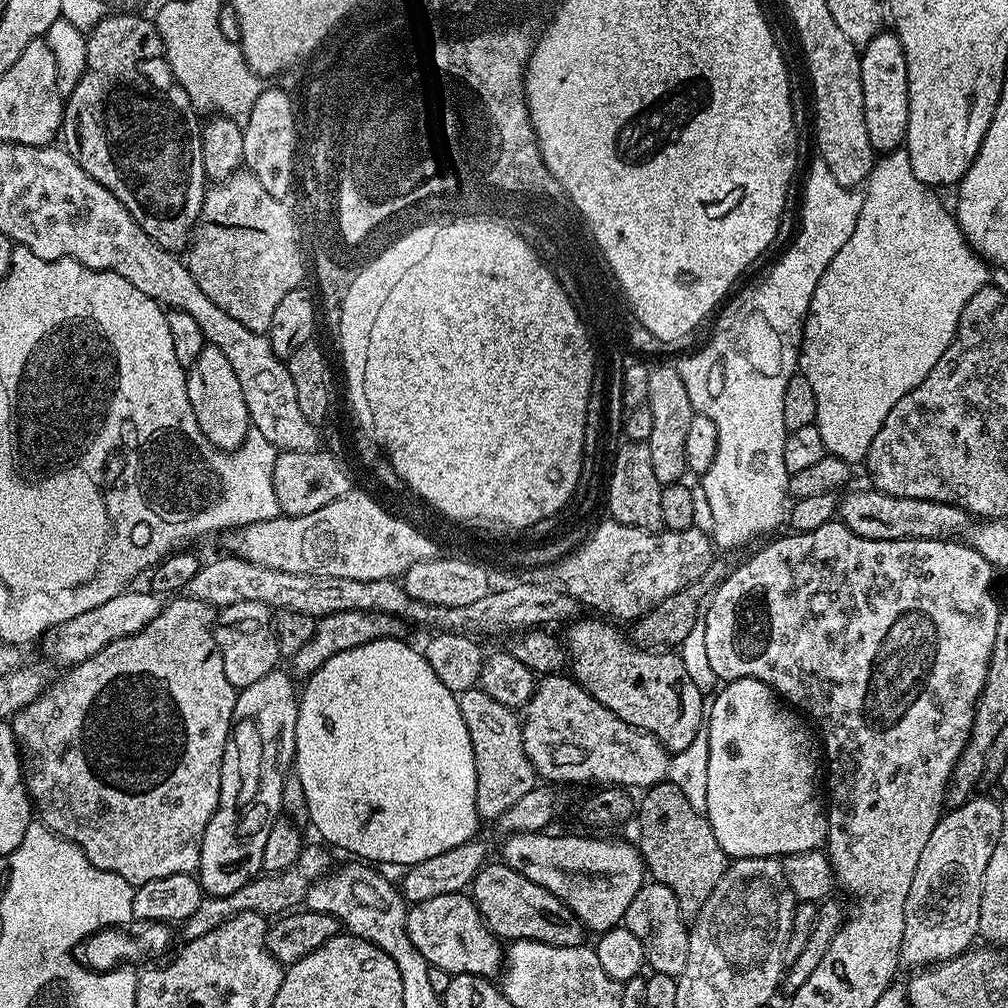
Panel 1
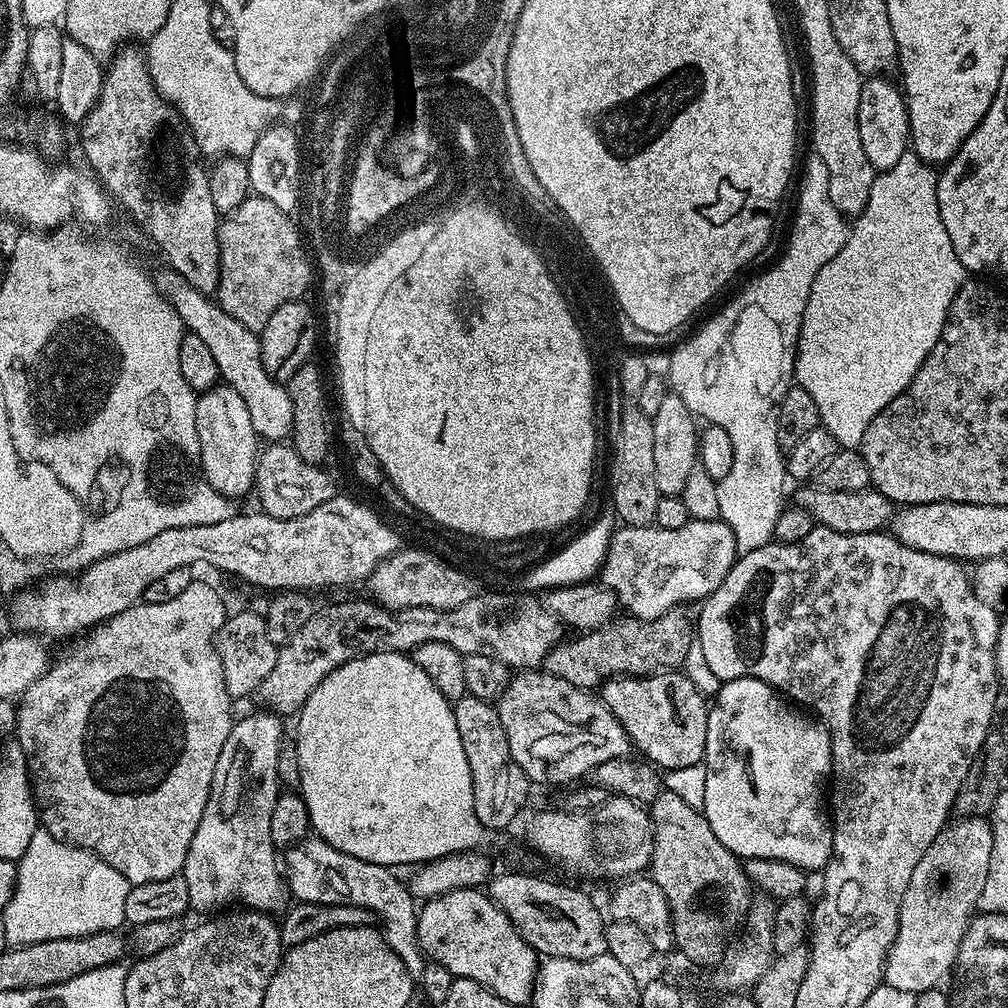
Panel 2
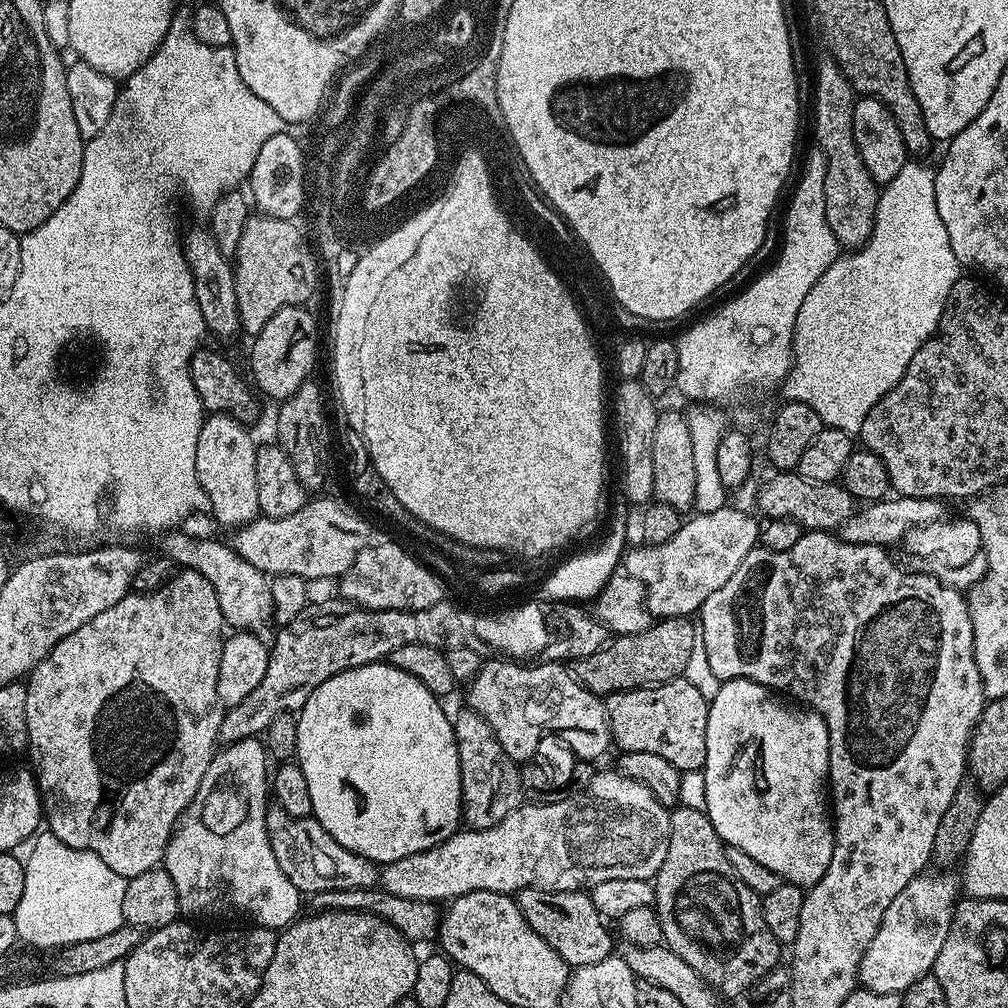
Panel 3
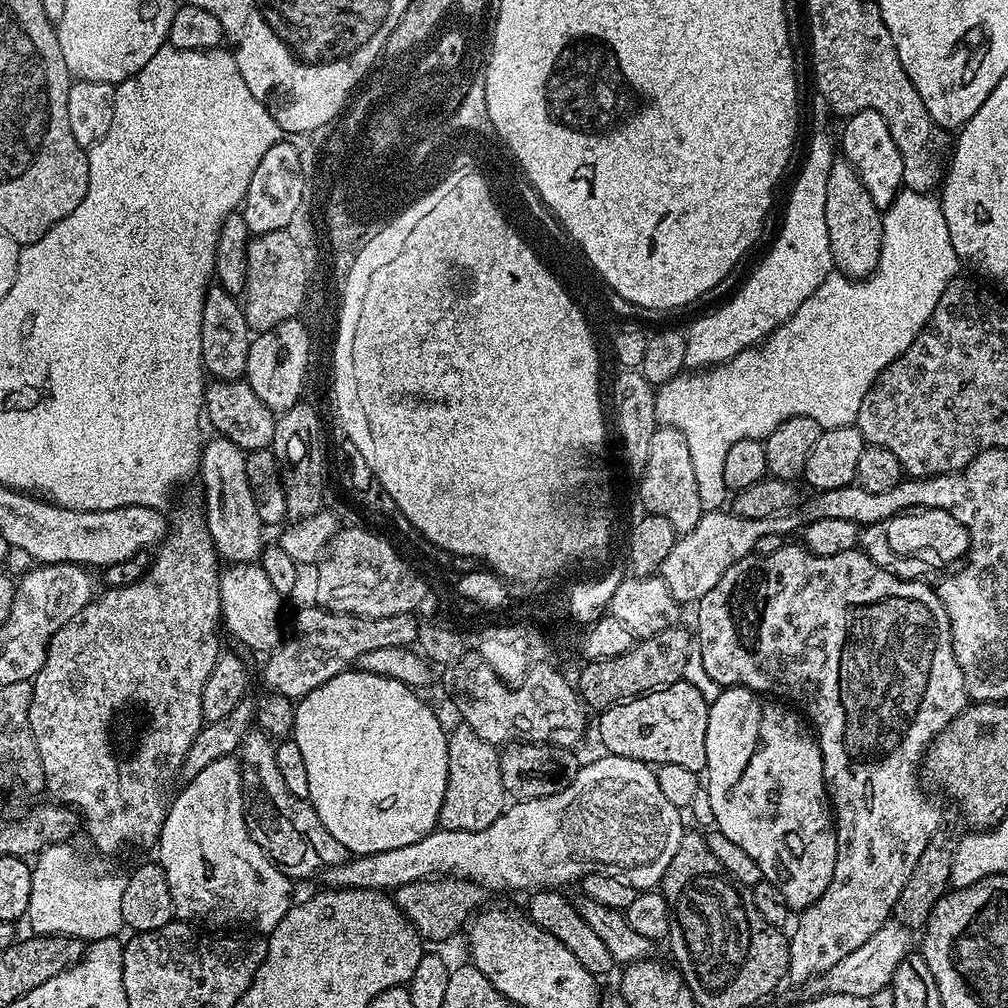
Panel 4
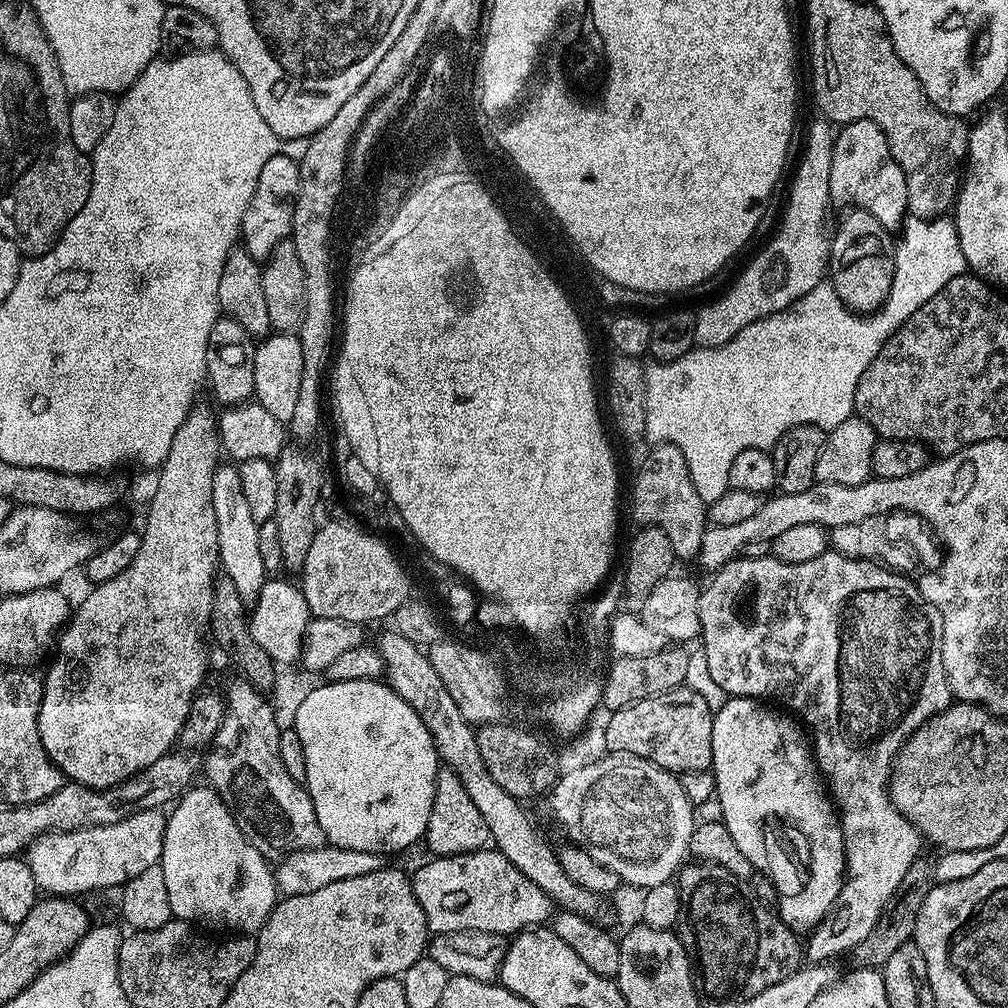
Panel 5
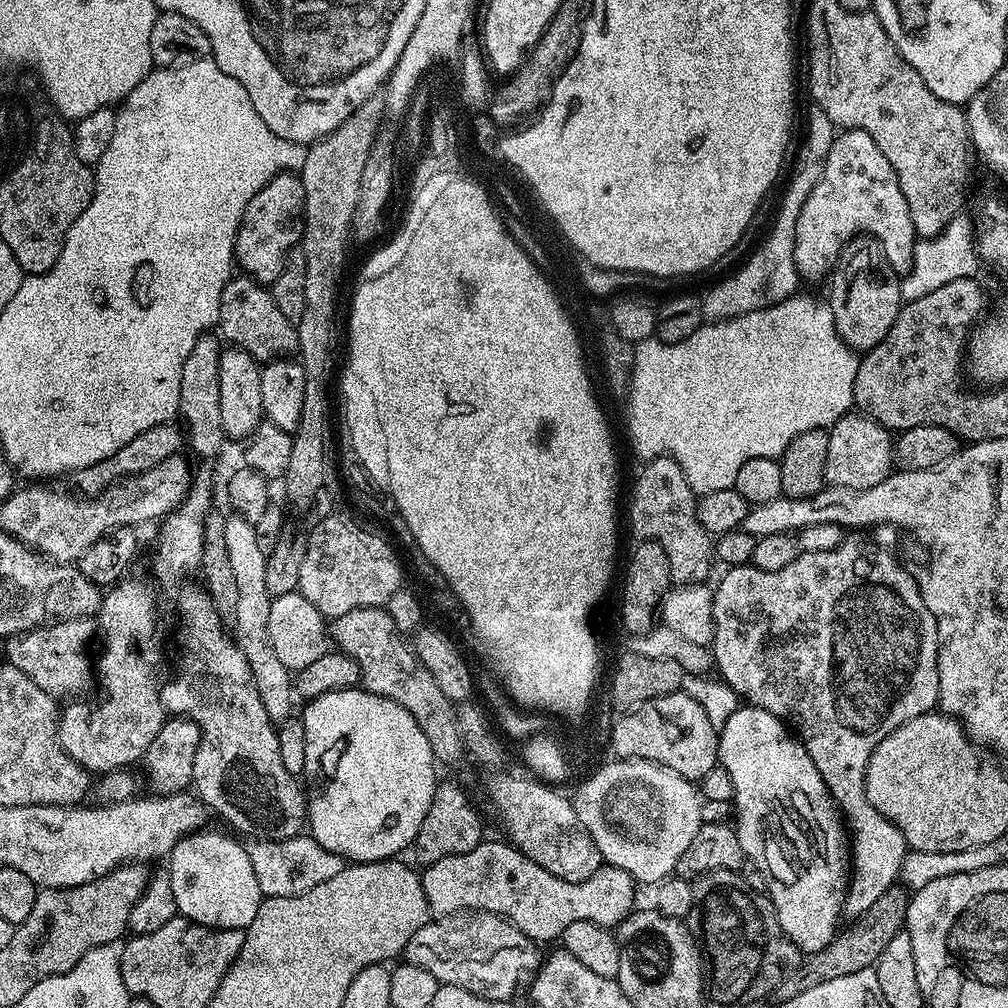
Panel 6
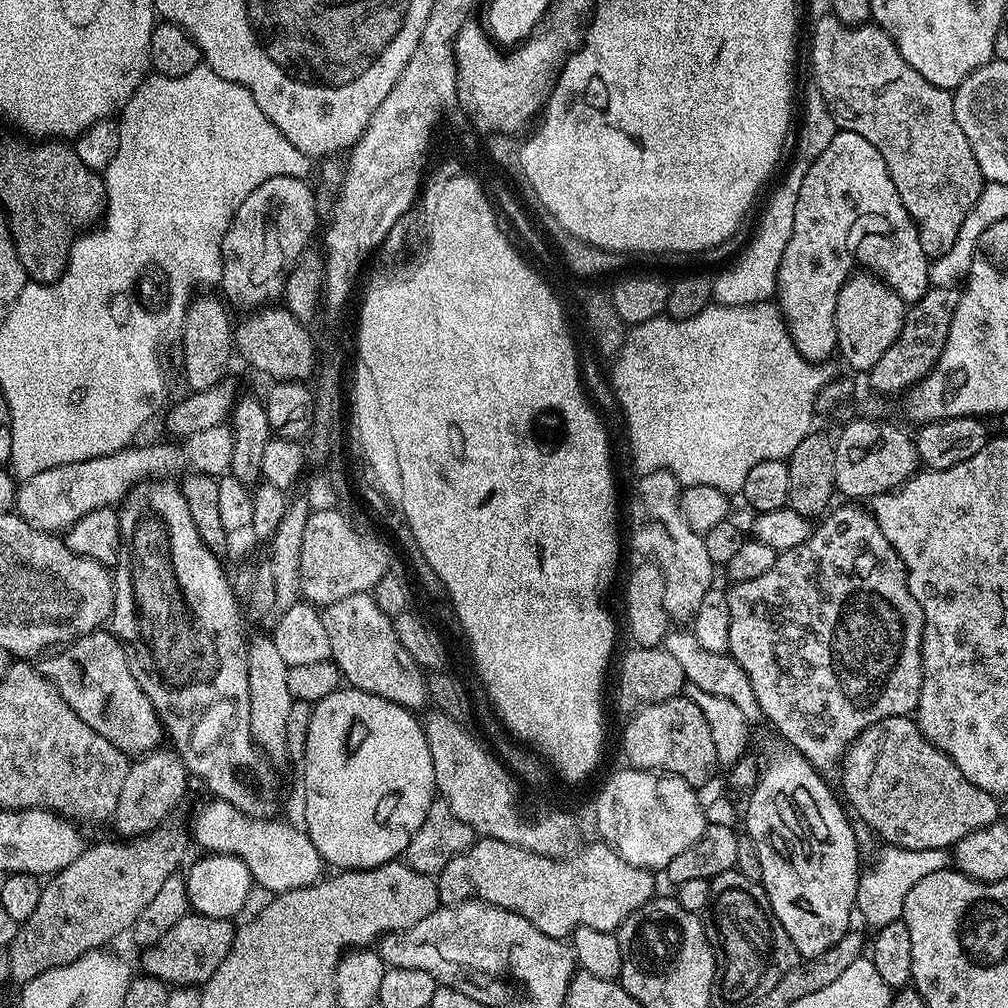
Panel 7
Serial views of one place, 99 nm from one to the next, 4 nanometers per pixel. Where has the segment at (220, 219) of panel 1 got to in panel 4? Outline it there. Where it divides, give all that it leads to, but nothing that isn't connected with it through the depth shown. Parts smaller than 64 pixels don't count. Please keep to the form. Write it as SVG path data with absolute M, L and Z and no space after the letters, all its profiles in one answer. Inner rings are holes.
M262 232L253 235L248 242L248 265L242 303L246 322L253 333L274 330L287 320L296 319L293 312L299 308L304 292L304 264L292 243L283 232Z

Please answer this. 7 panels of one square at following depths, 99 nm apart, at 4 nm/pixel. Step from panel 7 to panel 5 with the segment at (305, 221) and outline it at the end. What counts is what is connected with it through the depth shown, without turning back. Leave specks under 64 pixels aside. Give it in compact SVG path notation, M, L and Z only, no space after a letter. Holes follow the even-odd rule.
M287 154L270 158L266 166L262 166L262 174L258 174L258 186L254 190L254 198L250 198L250 206L246 206L246 214L240 223L242 246L254 259L267 260L270 253L278 246L278 242L289 239L294 222L294 206L296 195L300 190L300 165Z

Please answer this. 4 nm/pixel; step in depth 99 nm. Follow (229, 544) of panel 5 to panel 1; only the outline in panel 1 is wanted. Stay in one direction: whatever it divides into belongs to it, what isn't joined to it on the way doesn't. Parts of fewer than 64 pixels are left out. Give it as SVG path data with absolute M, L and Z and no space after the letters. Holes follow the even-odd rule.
M205 346L196 356L196 361L186 372L186 394L190 398L190 406L194 410L194 418L206 434L206 438L215 448L229 454L235 453L236 447L250 436L250 421L246 410L246 398L242 398L242 386L238 386L238 378L230 362L220 350Z

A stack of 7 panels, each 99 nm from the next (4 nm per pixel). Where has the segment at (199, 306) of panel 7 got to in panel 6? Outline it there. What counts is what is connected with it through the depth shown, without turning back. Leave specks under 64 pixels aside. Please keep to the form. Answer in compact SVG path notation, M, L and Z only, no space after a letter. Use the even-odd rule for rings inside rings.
M212 334L200 336L194 350L190 350L190 358L186 358L186 366L182 366L178 416L181 421L184 419L182 428L186 433L187 447L189 449L192 447L200 456L216 456L220 452L220 447L226 444L222 430L222 409L218 402L218 362L222 344L215 335L213 336Z

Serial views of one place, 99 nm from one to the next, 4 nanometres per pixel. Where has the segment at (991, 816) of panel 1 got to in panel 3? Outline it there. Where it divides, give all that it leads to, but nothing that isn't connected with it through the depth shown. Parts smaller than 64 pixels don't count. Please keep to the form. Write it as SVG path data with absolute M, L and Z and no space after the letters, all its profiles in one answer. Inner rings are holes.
M925 870L916 876L886 906L878 934L864 951L860 963L859 983L874 994L894 994L900 996L918 978L929 975L936 967L938 950L946 942L946 934L952 925L952 912L962 896L962 880L952 870Z

